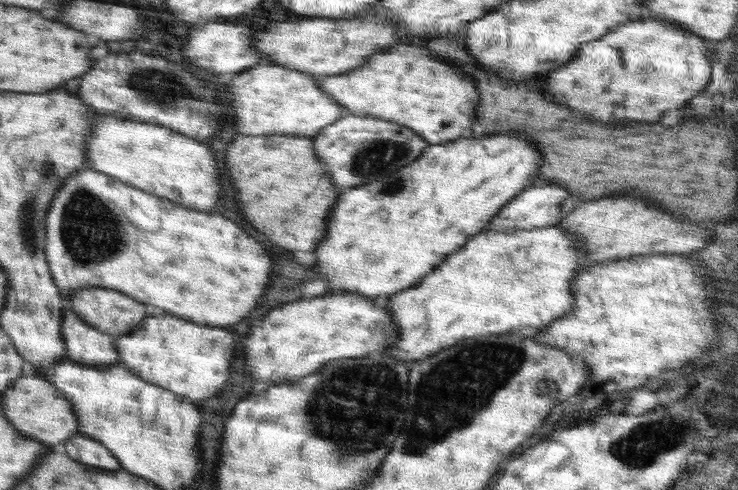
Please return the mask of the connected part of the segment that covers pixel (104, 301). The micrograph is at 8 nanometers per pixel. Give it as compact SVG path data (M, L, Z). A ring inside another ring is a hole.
M91 287L78 293L72 293L72 296L65 300L67 300L67 305L70 309L83 321L96 327L100 332L108 333L113 337L129 334L132 330L136 330L140 326L140 322L149 316L144 307L145 303L134 300L131 296L122 292L108 288Z

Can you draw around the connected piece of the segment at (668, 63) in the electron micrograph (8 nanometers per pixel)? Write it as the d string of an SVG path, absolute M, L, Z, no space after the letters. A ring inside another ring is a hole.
M645 16L640 21L630 21L612 28L600 40L580 45L570 62L542 75L544 78L540 78L540 87L554 103L574 108L576 112L584 112L588 116L592 114L594 120L626 122L632 118L640 122L656 122L666 110L686 106L688 100L706 88L712 76L712 42L674 25L663 16Z

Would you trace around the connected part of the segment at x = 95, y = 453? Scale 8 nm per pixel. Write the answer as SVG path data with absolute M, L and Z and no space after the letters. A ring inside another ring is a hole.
M76 434L68 438L60 445L60 449L66 448L66 454L78 462L90 464L90 466L102 466L110 470L118 470L120 461L100 441Z

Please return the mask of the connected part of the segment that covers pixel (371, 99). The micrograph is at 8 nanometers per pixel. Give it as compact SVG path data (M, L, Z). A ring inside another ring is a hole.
M398 43L389 51L368 56L366 62L345 74L326 76L320 80L320 89L332 95L352 115L372 115L404 125L424 137L428 144L445 143L458 139L468 128L476 124L476 110L480 104L480 93L472 75L446 63L438 54L424 46Z

